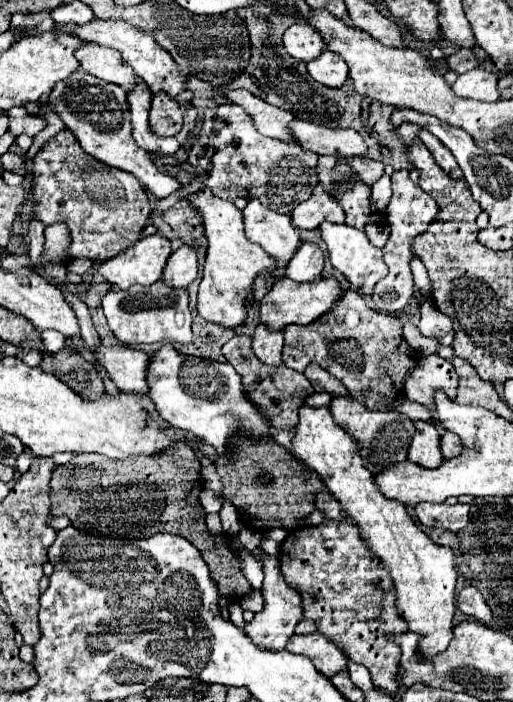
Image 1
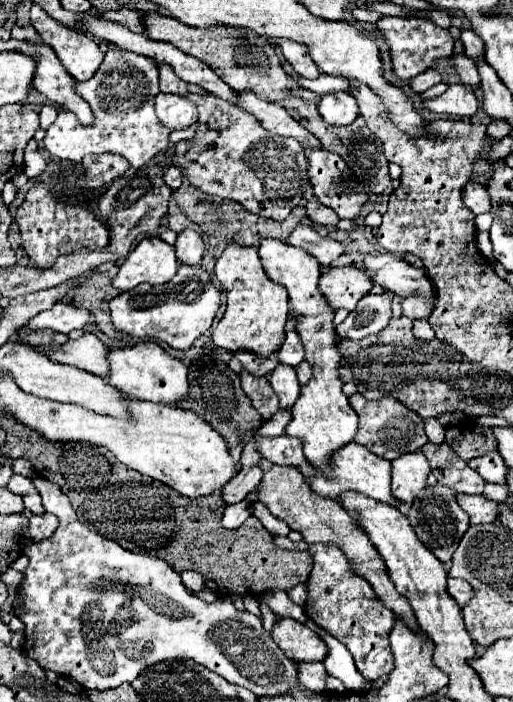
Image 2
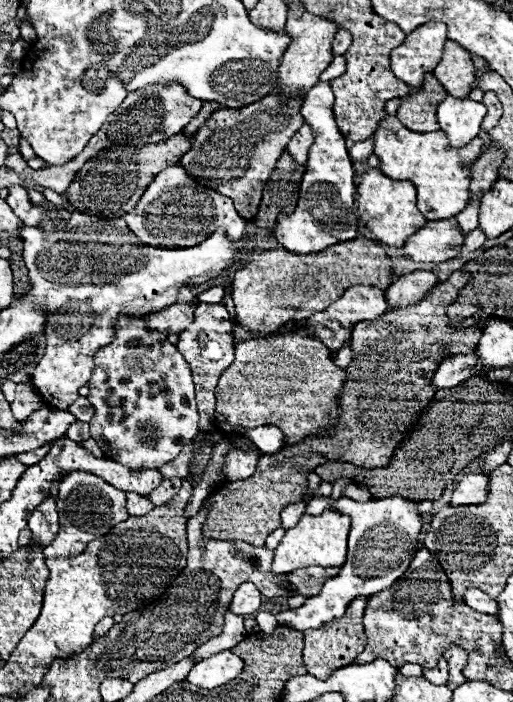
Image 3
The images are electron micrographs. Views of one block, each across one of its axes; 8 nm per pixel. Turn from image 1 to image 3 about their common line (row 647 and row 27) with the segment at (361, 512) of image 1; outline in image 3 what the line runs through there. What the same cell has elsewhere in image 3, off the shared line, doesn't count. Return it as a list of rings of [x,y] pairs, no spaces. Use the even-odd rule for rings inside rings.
[[[428,22],[416,28],[398,48],[392,50],[392,72],[408,86],[418,88],[422,84],[422,76],[432,72],[440,62],[444,42],[448,40],[446,34],[448,28],[442,22]]]

